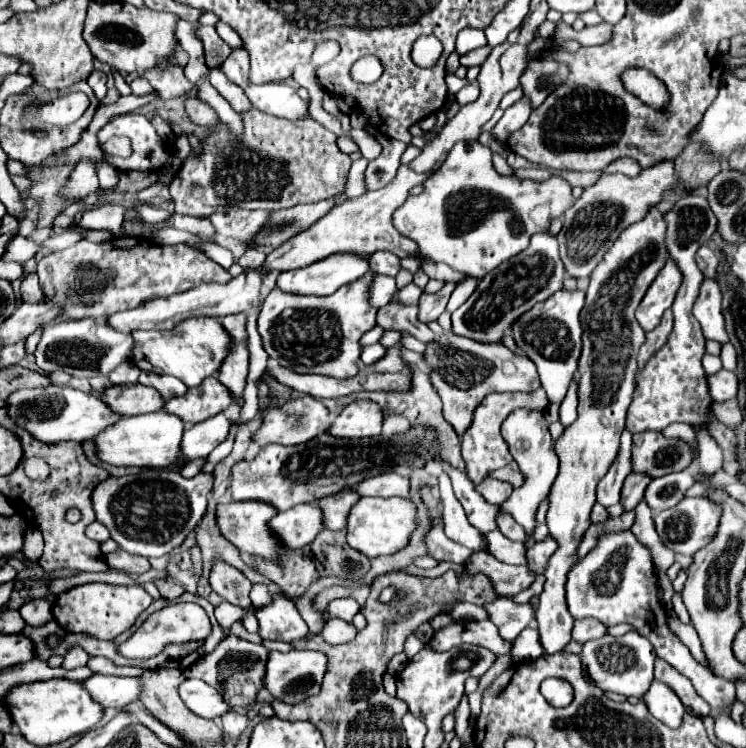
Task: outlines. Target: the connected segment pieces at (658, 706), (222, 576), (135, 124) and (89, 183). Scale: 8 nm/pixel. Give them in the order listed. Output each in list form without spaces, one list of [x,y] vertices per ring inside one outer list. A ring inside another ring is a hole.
[[[657,680],[651,682],[647,694],[643,696],[643,702],[647,704],[649,712],[663,724],[667,724],[671,728],[677,728],[681,724],[685,706],[679,700],[679,696],[671,688],[663,686],[661,682],[657,682]]]
[[[215,562],[213,572],[209,576],[209,584],[223,600],[241,608],[251,606],[251,598],[249,598],[251,582],[239,570],[223,562]]]
[[[121,114],[115,116],[111,122],[99,130],[99,144],[105,144],[111,136],[129,136],[133,142],[133,156],[129,158],[117,158],[113,154],[103,154],[105,162],[115,166],[121,172],[155,172],[161,170],[169,158],[171,158],[171,148],[169,144],[155,132],[153,124],[149,118],[141,116],[131,116],[131,114]]]
[[[85,162],[83,164],[83,172],[73,172],[73,176],[67,182],[63,194],[71,194],[77,200],[77,198],[89,196],[97,188],[99,188],[99,182],[97,182],[97,176],[95,176],[95,164],[93,162]]]

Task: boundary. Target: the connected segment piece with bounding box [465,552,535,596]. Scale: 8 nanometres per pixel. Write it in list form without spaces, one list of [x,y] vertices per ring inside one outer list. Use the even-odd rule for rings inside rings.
[[[475,552],[465,562],[465,570],[469,574],[477,574],[477,572],[487,574],[493,580],[497,594],[501,596],[515,596],[535,582],[535,574],[531,574],[527,566],[505,564],[489,552]]]

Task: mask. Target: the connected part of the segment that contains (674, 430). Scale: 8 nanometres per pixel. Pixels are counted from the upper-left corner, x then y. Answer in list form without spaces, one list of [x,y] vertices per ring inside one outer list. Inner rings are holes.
[[[683,422],[681,424],[671,424],[671,426],[667,426],[663,430],[663,434],[669,436],[669,438],[681,438],[681,440],[693,444],[695,446],[695,454],[697,454],[697,440],[695,440],[695,434],[693,434],[693,428],[691,426],[687,426]]]

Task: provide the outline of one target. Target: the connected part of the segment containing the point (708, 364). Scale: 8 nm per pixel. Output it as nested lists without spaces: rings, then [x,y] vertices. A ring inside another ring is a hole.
[[[705,353],[702,358],[702,365],[707,376],[713,375],[722,369],[722,362],[719,356]]]

